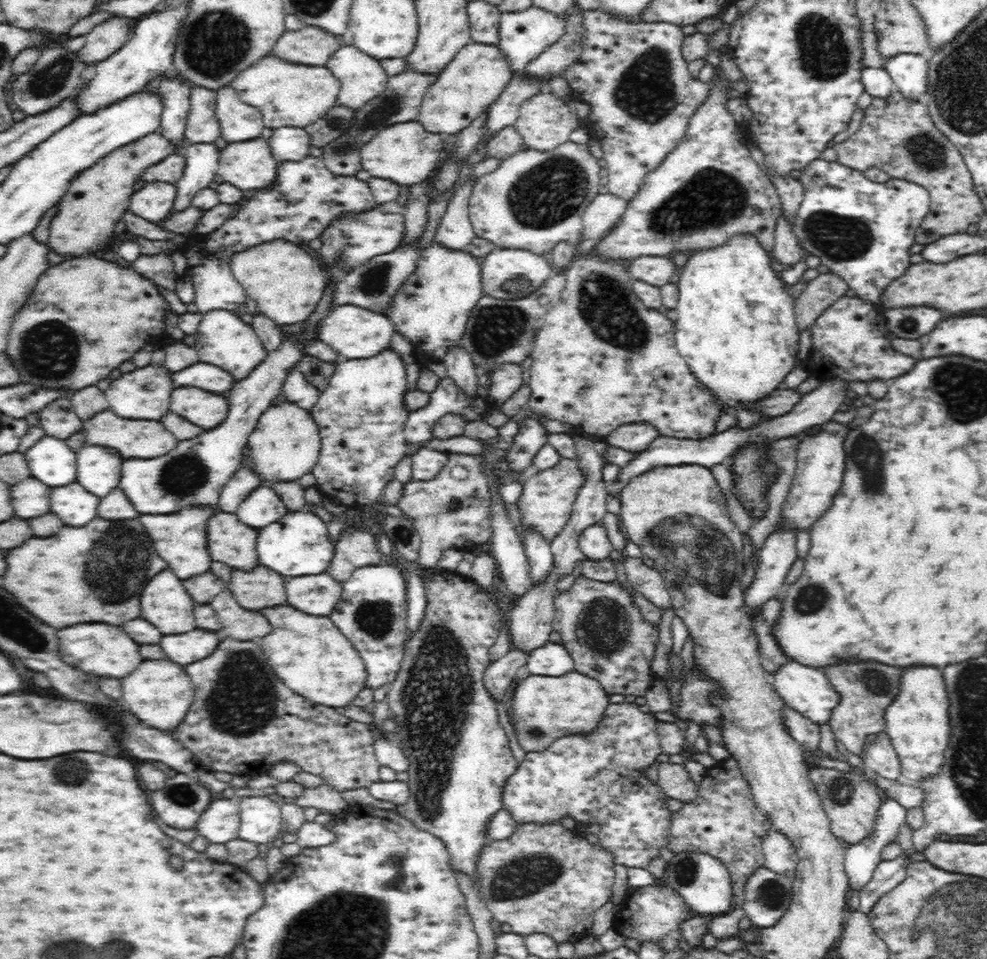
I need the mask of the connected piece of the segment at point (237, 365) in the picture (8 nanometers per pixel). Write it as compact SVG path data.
M214 310L202 316L194 334L199 361L222 368L236 381L246 378L266 358L266 349L253 326L228 310Z

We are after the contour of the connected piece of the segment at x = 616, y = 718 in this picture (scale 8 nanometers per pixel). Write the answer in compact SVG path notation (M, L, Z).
M611 703L596 732L562 736L545 751L528 751L518 770L506 780L502 791L502 810L510 812L514 822L520 825L540 823L546 827L564 816L586 822L588 826L600 824L602 830L597 834L600 845L610 851L612 859L616 856L616 864L624 864L628 868L647 868L667 848L672 812L662 800L662 789L656 784L648 784L642 774L654 762L654 758L663 753L657 733L659 716L644 714L638 708L635 703Z

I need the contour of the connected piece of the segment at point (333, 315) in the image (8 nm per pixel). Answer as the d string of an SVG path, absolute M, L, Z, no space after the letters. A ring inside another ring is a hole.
M352 304L335 306L322 318L316 328L318 340L328 344L331 350L349 359L367 359L391 346L394 323L386 315L371 312Z

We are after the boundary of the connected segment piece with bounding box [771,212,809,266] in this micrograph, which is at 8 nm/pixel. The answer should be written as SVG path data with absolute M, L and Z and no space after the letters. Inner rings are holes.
M781 212L776 220L775 244L771 250L771 255L776 262L794 266L800 260L805 260L809 255L808 251L799 244L798 238L794 235L793 223Z

